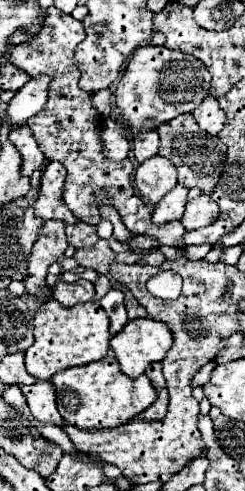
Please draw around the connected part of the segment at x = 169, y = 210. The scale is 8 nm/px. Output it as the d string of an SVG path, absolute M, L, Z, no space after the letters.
M177 185L173 191L169 191L153 209L153 223L165 225L169 221L181 219L185 203L187 203L187 191L183 185Z

